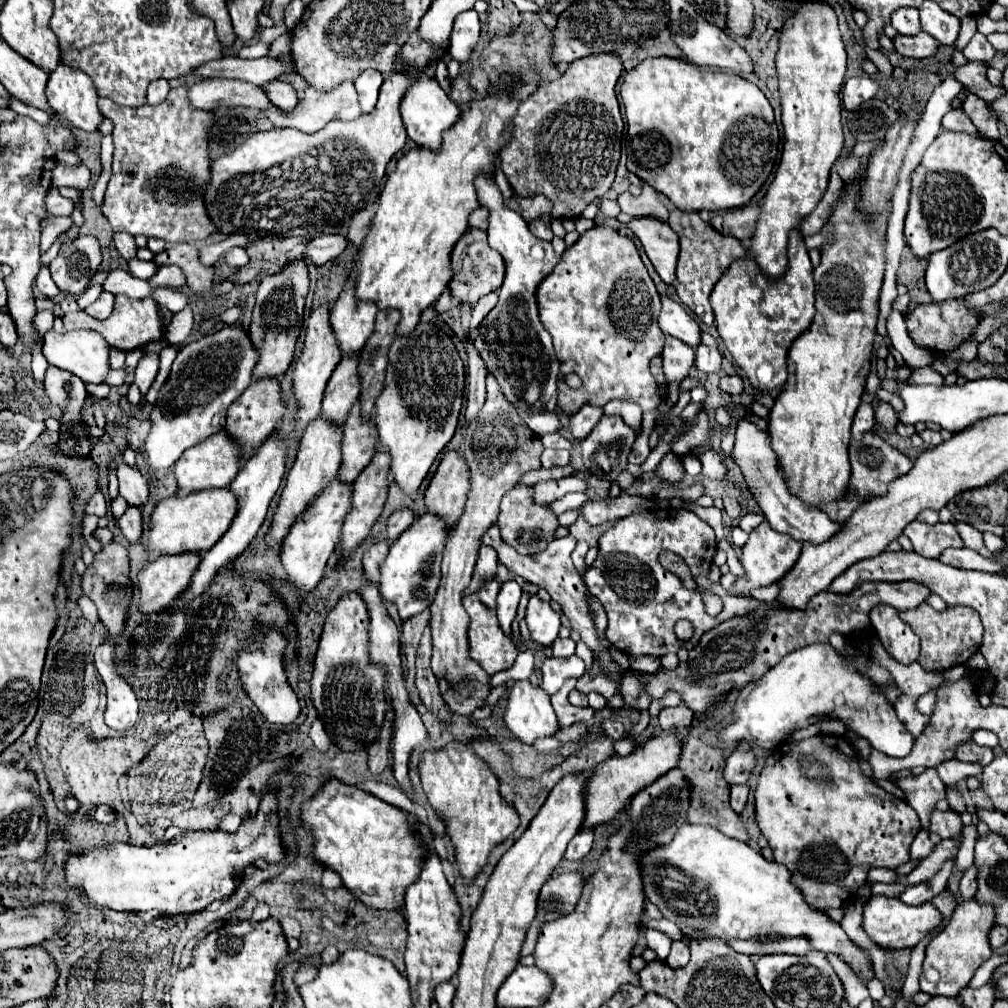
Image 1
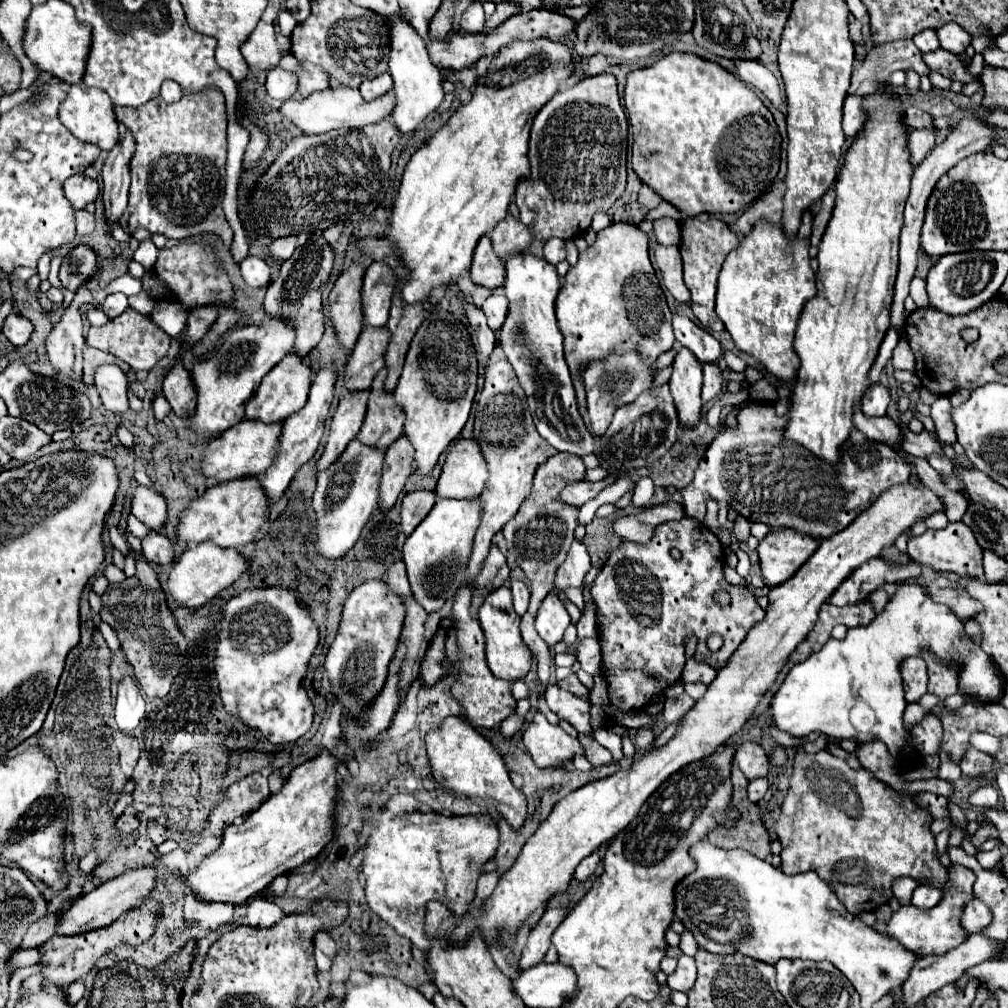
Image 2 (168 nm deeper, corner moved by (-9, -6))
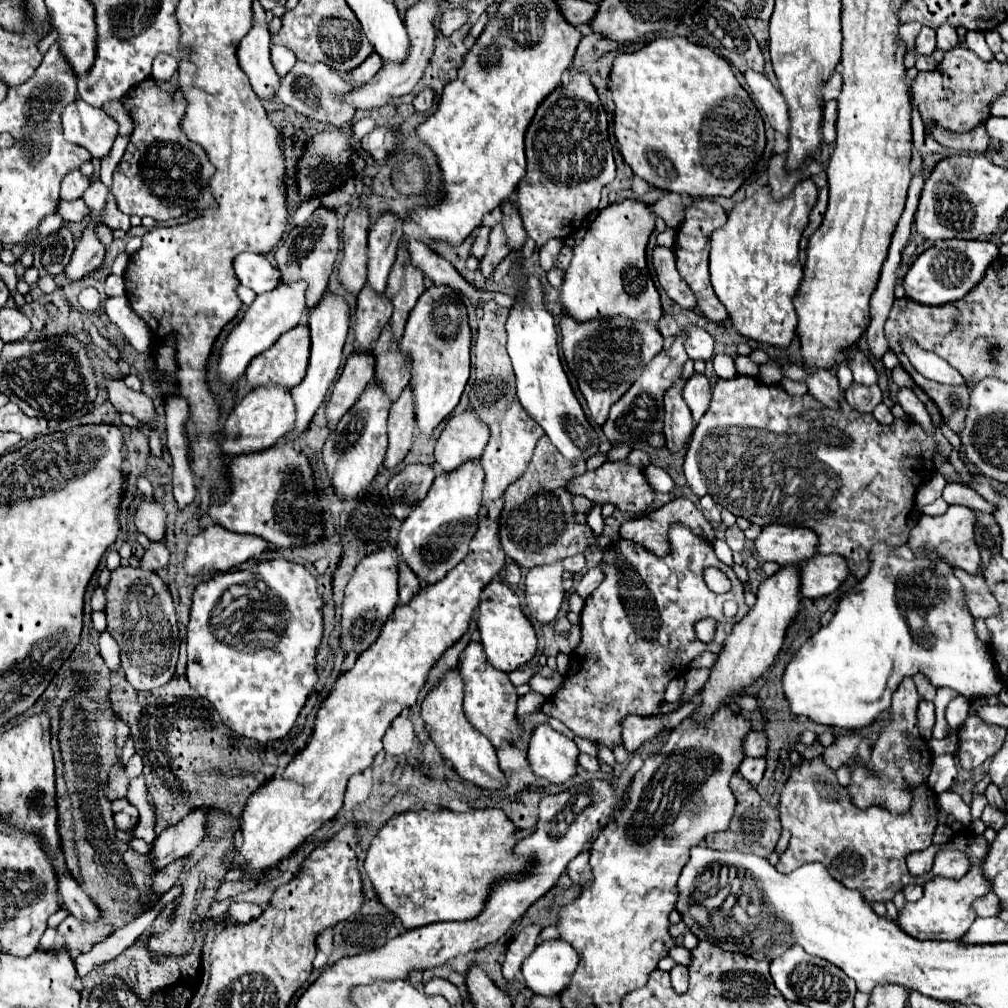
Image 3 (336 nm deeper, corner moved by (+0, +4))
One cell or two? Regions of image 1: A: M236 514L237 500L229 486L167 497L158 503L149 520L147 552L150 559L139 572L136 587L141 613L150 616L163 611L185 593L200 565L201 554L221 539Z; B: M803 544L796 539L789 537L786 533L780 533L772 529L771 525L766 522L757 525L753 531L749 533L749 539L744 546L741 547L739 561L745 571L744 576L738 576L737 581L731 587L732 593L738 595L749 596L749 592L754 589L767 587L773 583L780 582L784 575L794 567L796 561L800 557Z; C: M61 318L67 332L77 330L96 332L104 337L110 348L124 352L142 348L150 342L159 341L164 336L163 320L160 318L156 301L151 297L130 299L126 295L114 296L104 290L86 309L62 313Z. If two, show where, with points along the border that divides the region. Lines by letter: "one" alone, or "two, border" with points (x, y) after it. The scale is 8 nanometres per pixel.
A: two, border (200, 554), (197, 551), (186, 551), (179, 552), (176, 555), (157, 555), (150, 559)
B: one
C: two, border (115, 296), (111, 313), (103, 319), (94, 318), (82, 310)

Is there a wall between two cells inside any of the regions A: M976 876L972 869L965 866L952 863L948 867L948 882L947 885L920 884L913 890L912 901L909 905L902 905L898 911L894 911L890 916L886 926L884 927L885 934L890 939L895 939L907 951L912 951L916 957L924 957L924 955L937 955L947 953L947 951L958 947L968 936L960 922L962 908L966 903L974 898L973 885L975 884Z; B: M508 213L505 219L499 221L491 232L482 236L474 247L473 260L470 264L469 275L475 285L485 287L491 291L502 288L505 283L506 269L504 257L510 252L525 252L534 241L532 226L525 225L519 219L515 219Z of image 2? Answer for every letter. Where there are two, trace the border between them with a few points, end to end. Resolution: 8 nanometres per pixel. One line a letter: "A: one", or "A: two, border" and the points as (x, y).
A: two, border (944, 885), (943, 897), (934, 906), (922, 909), (911, 904)
B: two, border (486, 235), (492, 244), (493, 250), (503, 262)

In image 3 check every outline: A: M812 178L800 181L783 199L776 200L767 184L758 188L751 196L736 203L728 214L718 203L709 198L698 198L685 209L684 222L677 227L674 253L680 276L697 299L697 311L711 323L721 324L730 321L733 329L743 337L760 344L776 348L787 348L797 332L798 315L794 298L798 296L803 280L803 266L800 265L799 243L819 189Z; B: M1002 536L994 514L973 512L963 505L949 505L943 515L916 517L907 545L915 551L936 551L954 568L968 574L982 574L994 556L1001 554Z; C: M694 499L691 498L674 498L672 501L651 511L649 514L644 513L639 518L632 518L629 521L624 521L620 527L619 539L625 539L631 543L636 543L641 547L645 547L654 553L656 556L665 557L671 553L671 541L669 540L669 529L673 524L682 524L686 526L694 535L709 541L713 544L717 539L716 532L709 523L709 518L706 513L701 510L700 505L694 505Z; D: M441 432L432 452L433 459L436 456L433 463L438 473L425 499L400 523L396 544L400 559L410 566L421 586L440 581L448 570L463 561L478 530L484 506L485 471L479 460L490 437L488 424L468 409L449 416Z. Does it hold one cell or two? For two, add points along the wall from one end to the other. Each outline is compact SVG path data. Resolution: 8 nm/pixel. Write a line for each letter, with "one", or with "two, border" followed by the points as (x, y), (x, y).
A: two, border (727, 214), (725, 222), (710, 236), (708, 272), (713, 291), (725, 307), (728, 320)
B: two, border (976, 512), (974, 538), (980, 555), (979, 573)
C: one
D: two, border (478, 460), (469, 459), (447, 472), (438, 471)

